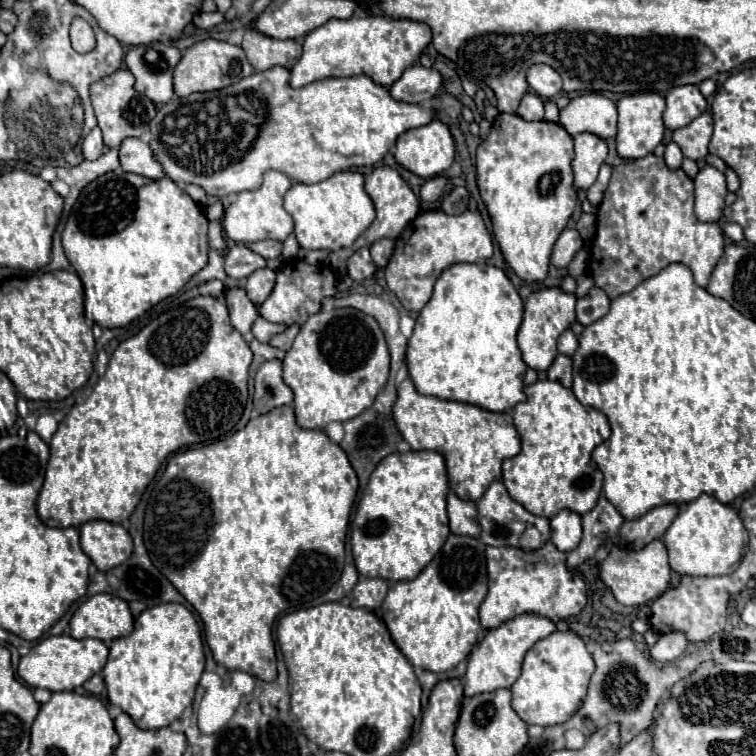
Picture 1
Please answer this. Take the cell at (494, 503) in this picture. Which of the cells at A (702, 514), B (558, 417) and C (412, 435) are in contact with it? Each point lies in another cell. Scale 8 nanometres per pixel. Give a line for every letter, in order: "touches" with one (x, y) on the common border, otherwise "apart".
A: apart
B: touches (521, 503)
C: touches (486, 488)

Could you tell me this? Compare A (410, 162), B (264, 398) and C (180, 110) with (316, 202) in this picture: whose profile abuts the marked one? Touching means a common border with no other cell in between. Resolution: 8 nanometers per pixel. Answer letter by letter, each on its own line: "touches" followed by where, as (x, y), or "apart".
A: apart
B: apart
C: touches (325, 178)

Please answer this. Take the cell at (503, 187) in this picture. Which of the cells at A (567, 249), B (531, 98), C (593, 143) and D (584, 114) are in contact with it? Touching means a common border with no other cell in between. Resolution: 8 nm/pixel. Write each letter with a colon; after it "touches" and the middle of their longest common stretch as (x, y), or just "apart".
A: touches (553, 245)
B: touches (528, 120)
C: touches (572, 162)
D: touches (565, 129)

